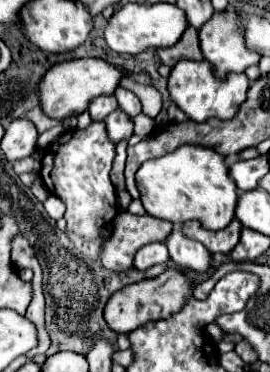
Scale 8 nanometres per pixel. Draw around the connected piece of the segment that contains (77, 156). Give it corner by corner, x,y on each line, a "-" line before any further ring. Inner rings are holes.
93,121
85,129
65,131
47,147
47,155
51,157
51,167
43,169
41,177
47,191
61,199
67,207
63,215
67,221
67,231
83,237
85,241
95,241
97,237
101,237
101,227
117,215
115,187
109,179
115,145
107,139
105,123

